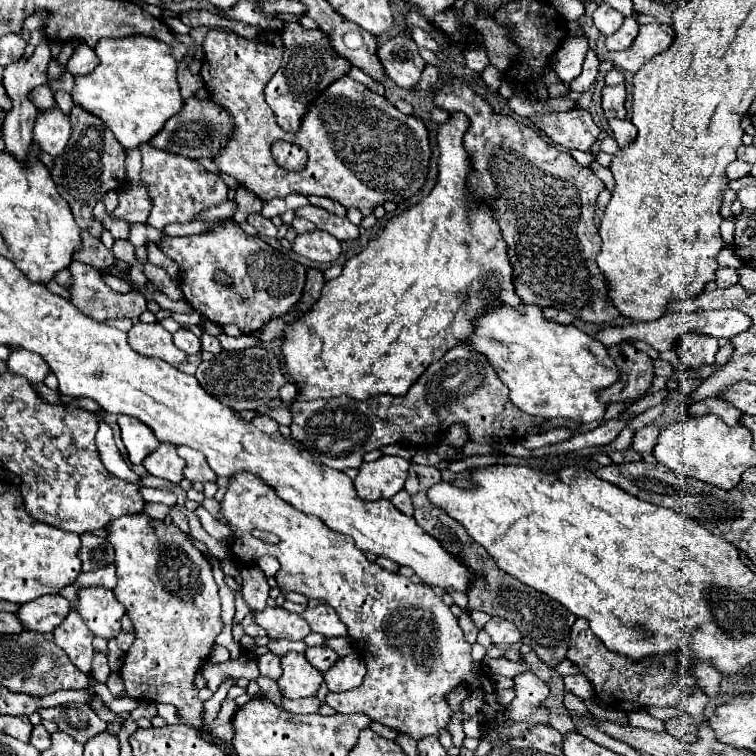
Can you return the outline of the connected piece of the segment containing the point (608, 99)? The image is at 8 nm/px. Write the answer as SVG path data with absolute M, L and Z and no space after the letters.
M622 84L620 86L604 86L604 90L602 90L602 110L604 110L604 116L608 120L626 116L624 98L626 98L626 88Z

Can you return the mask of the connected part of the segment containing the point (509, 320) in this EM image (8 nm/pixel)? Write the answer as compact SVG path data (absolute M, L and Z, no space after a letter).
M498 306L488 310L480 322L476 320L474 336L468 342L488 358L498 378L508 386L510 400L520 410L546 420L570 418L576 422L596 422L604 418L606 406L600 406L596 390L612 386L618 370L606 346L600 346L596 338L576 326L544 320L538 306L526 306L526 314L518 314L510 306Z

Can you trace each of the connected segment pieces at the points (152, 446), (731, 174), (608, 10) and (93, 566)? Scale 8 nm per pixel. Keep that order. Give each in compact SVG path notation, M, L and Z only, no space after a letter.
M118 416L118 426L122 430L122 442L132 464L142 464L142 460L158 448L156 434L152 434L144 422L136 422L136 418L128 416Z
M734 160L734 162L726 168L726 176L728 176L728 180L738 180L738 178L750 174L750 168L752 168L752 164L748 164L748 162L740 162L740 160Z
M600 4L596 8L596 12L592 14L592 18L594 18L596 28L600 32L604 32L606 36L614 34L622 26L622 20L624 20L624 16L618 10L612 10L612 6L608 6L608 4Z
M82 534L80 540L84 544L78 550L78 558L82 560L82 572L92 572L114 562L114 548L106 542L106 538L94 534Z

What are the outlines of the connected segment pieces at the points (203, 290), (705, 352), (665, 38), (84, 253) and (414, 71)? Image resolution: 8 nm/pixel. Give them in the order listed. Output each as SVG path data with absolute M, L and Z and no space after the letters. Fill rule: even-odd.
M222 224L214 226L212 230L196 236L184 236L184 238L164 238L160 244L164 254L168 254L172 260L180 264L180 282L186 302L198 310L202 316L216 324L236 324L244 334L258 332L264 324L268 324L272 318L280 318L288 314L294 304L300 300L304 284L306 284L306 268L300 262L294 262L280 250L274 250L270 244L260 240L258 236L248 236L242 230L238 230L236 224ZM222 270L232 280L230 284L222 284L214 280L214 272Z
M688 332L676 346L680 364L686 368L700 368L714 362L718 350L718 340L706 334Z
M644 24L640 26L640 34L632 42L628 50L620 50L616 54L606 52L600 60L610 62L614 68L626 72L638 72L654 54L664 52L674 40L674 28L666 24Z
M82 230L82 246L76 250L74 260L90 264L96 270L106 270L114 264L114 254L100 242L100 238L90 236L88 230Z
M410 30L404 34L398 34L396 38L386 40L378 48L378 58L386 70L386 74L406 90L416 88L416 82L420 82L420 74L426 66L422 60L416 42L410 38Z

